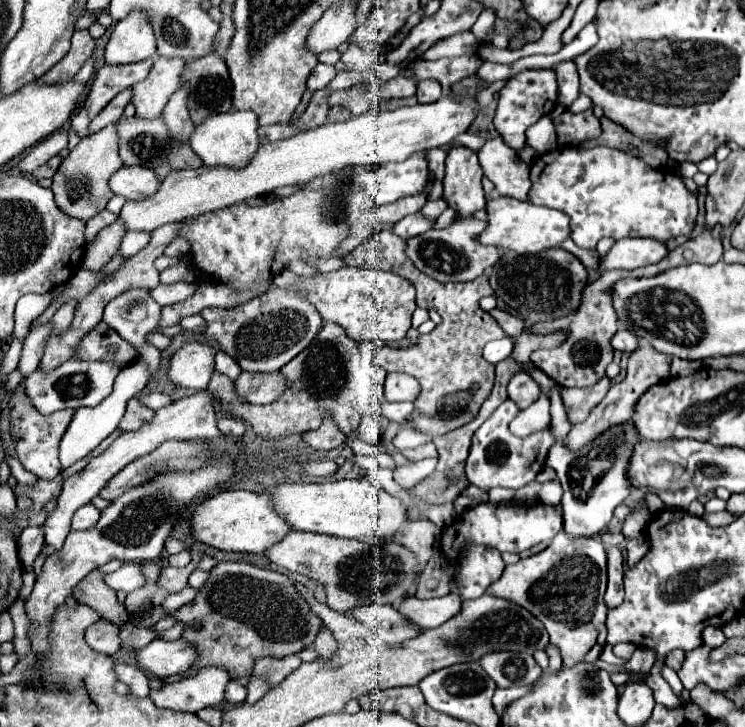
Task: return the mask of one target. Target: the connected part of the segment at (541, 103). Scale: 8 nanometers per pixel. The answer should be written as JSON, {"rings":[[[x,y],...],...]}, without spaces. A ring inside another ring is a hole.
{"rings":[[[527,70],[507,80],[507,84],[499,90],[499,106],[495,112],[495,128],[499,136],[511,148],[525,146],[525,130],[533,126],[541,116],[547,116],[557,104],[557,74],[555,70]]]}

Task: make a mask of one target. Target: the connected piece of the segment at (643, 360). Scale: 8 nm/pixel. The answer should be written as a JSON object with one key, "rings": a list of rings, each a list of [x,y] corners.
{"rings":[[[639,338],[639,348],[631,354],[629,358],[629,366],[627,366],[627,376],[621,384],[613,384],[609,394],[603,398],[603,402],[599,406],[595,406],[591,410],[591,414],[587,416],[585,422],[581,424],[573,424],[569,434],[565,436],[563,444],[577,452],[581,448],[585,448],[587,444],[591,444],[595,438],[599,438],[605,430],[613,428],[613,426],[619,426],[623,422],[629,422],[631,420],[631,406],[635,406],[635,398],[639,398],[639,394],[643,394],[643,390],[647,390],[649,386],[653,386],[655,382],[661,382],[663,378],[671,378],[671,364],[667,362],[667,356],[659,354],[653,350],[653,346],[645,340]]]}

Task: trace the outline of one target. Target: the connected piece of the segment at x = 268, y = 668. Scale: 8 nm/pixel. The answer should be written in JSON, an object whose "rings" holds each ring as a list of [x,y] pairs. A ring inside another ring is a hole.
{"rings":[[[295,654],[284,658],[267,656],[255,660],[251,678],[253,678],[253,676],[259,676],[259,678],[263,678],[267,684],[277,686],[277,684],[281,684],[293,670],[297,670],[299,666],[301,666],[301,660],[299,660],[299,656],[295,656]]]}

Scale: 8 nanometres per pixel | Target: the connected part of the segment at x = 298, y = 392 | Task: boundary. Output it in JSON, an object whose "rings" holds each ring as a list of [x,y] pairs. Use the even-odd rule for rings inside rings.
{"rings":[[[323,322],[319,334],[315,336],[315,342],[299,354],[299,358],[293,358],[281,374],[285,374],[287,382],[291,382],[291,390],[283,394],[283,398],[275,400],[267,406],[251,406],[251,404],[227,404],[223,402],[223,410],[231,416],[237,416],[253,426],[255,434],[265,438],[281,438],[291,434],[305,434],[309,430],[317,430],[323,422],[325,412],[333,412],[333,418],[337,426],[345,434],[353,434],[363,418],[363,408],[357,406],[357,388],[353,388],[355,380],[353,370],[361,360],[361,352],[357,348],[357,342],[347,338],[347,334],[341,330],[339,324]]]}

